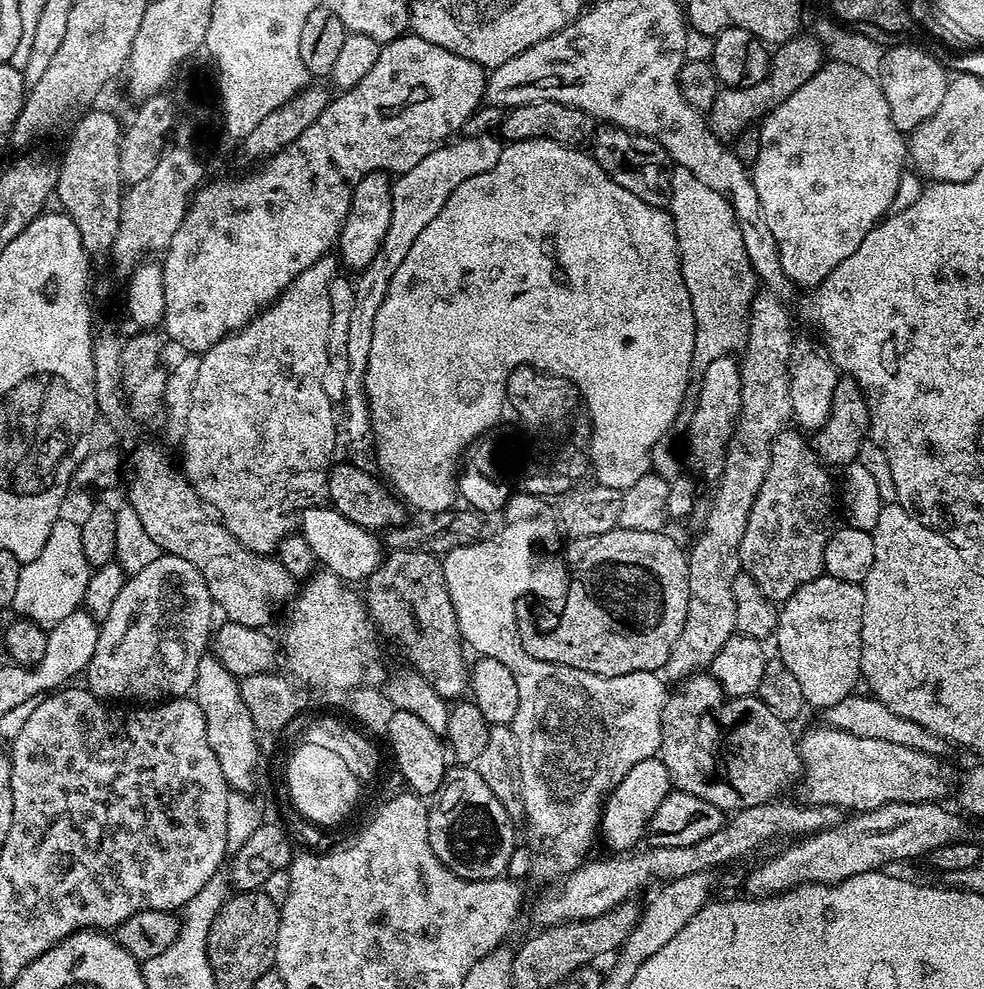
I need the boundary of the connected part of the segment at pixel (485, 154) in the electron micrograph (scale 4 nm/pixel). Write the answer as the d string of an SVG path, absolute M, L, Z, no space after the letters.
M485 134L476 138L456 138L440 145L438 150L426 154L418 166L399 173L392 180L392 209L390 210L390 230L386 230L386 238L382 238L382 246L370 262L359 273L360 281L355 281L356 305L350 314L350 330L346 333L346 350L348 351L348 373L346 374L346 390L342 407L348 415L342 428L348 431L347 459L357 464L362 470L372 472L377 467L374 447L374 412L368 409L368 396L364 393L364 380L368 371L370 358L370 342L374 338L374 318L378 314L378 306L386 298L390 290L390 278L394 278L394 270L406 258L410 246L414 246L414 238L430 226L430 221L438 216L438 210L446 206L450 194L466 182L466 178L474 178L474 174L482 174L498 162L501 141L495 135Z

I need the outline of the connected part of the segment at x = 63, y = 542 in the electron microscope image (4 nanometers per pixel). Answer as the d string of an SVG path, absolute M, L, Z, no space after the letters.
M67 518L61 519L54 526L54 530L50 530L50 538L46 538L42 554L38 554L34 562L21 567L18 590L14 593L11 611L16 612L17 617L32 620L41 628L49 630L83 605L86 586L92 573L93 569L82 550L79 523L71 524Z

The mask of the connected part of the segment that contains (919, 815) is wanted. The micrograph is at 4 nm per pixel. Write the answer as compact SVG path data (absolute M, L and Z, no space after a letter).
M894 802L878 806L869 812L849 815L837 828L828 828L824 832L801 839L793 843L796 844L793 848L758 865L744 884L748 891L745 893L749 897L764 900L802 884L840 884L846 878L854 878L858 874L887 869L887 864L896 864L899 860L912 860L915 856L927 857L938 846L950 846L965 839L965 817L959 811L951 812L944 806L940 802Z

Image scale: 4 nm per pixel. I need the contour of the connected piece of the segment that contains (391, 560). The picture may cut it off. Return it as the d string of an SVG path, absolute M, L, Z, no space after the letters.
M389 551L368 577L366 587L366 603L375 627L404 651L412 663L409 665L426 678L441 698L459 701L470 688L470 664L464 661L466 648L460 639L443 563L430 553Z

